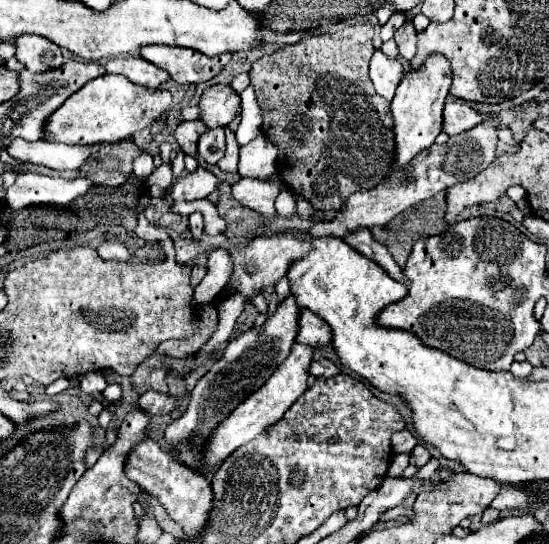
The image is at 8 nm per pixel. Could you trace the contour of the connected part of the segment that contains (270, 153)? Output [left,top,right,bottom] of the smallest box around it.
[239,135,279,179]

